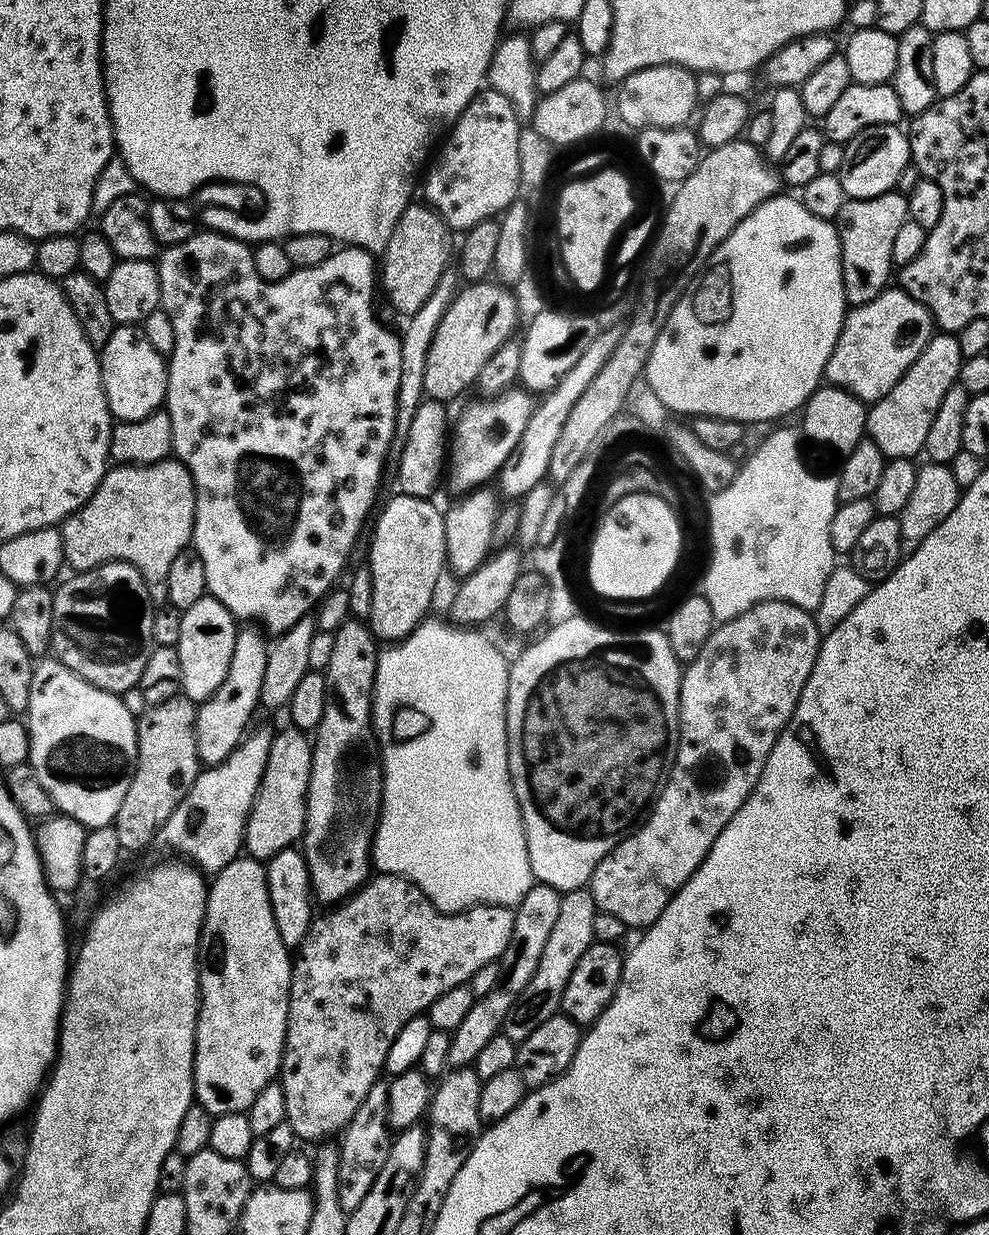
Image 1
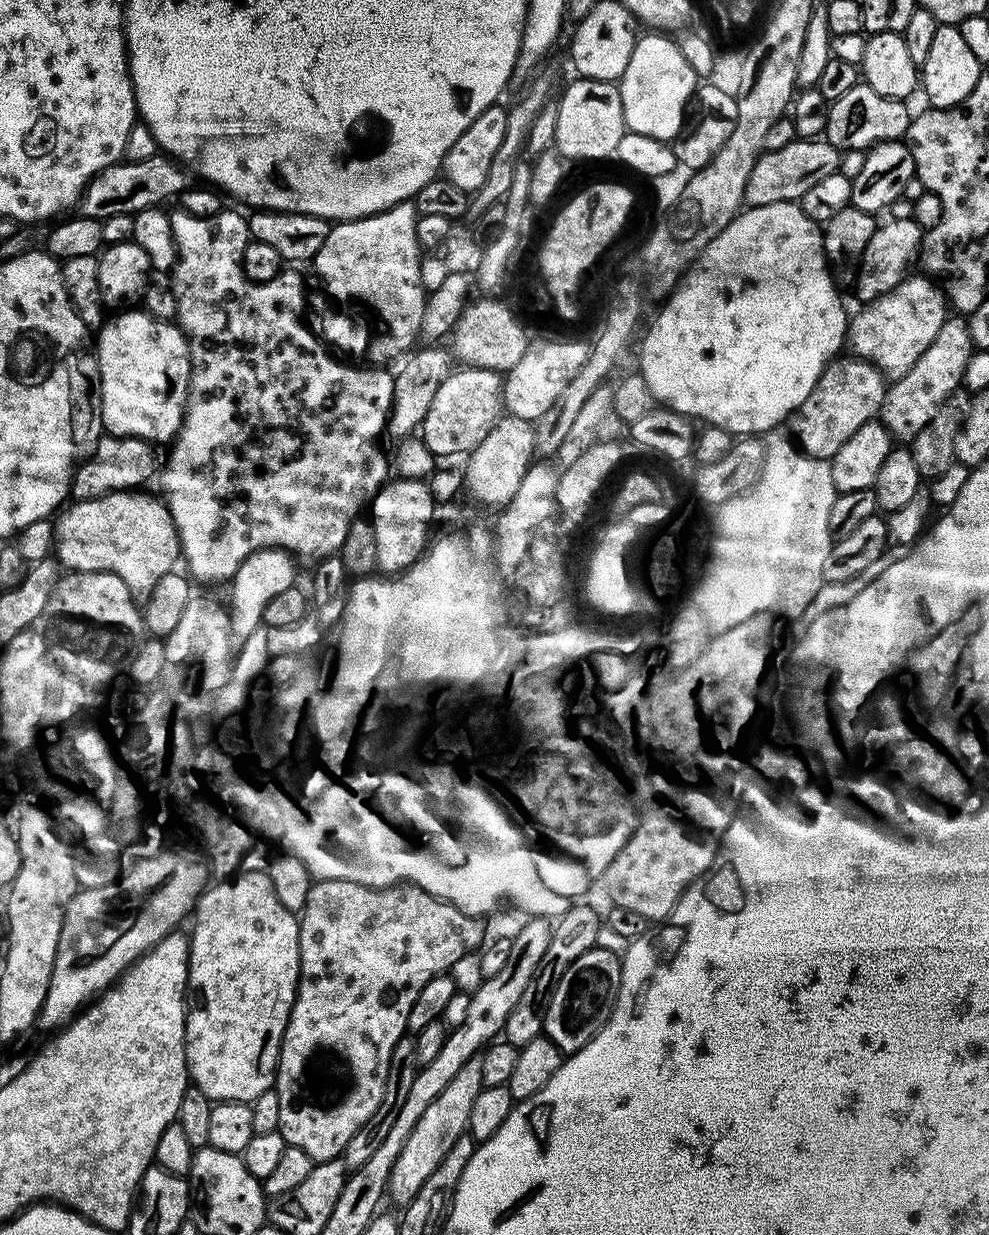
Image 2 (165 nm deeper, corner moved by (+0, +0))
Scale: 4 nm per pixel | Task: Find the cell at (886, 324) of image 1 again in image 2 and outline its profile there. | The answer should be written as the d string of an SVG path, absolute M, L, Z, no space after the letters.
M909 275L893 292L865 303L861 307L864 309L848 322L846 344L851 355L870 362L889 381L902 378L926 354L926 346L934 342L950 316L950 304L940 285L927 275L916 275Z

